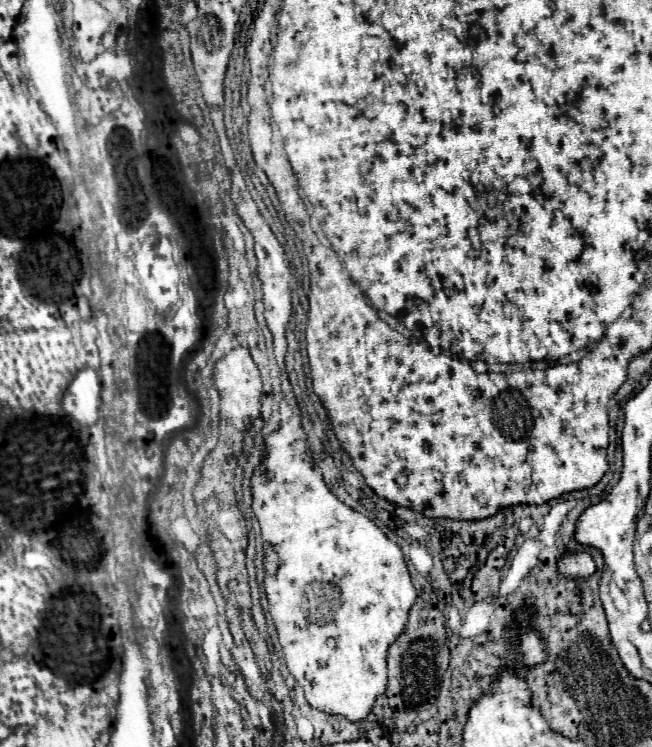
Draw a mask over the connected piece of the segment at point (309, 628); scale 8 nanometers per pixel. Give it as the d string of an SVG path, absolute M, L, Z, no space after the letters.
M296 406L296 412L292 416L292 420L288 424L284 424L278 432L270 434L266 438L266 462L256 470L254 478L252 478L252 510L260 522L262 528L262 540L266 546L270 546L274 550L274 554L264 554L264 566L266 566L266 576L264 576L264 590L268 596L268 606L270 606L270 616L274 620L276 626L276 634L278 634L278 642L282 646L284 652L284 660L286 666L290 670L290 674L298 680L298 684L302 686L306 700L312 708L330 712L330 714L340 714L344 718L348 718L350 722L360 722L364 720L372 706L376 704L376 698L380 694L384 694L386 684L388 684L388 676L386 676L386 652L388 646L400 636L400 632L406 628L408 622L408 612L416 600L416 588L410 580L408 574L408 566L404 562L402 550L364 514L352 510L350 506L346 506L342 500L338 500L330 488L324 484L322 474L318 468L314 468L312 456L310 456L310 446L306 440L306 434L302 430L302 422L300 422L300 412Z

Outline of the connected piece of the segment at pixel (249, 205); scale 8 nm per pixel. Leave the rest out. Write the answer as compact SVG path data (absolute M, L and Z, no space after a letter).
M230 166L230 172L232 172L232 200L236 204L236 210L238 210L238 216L244 220L246 228L252 232L254 236L254 242L256 242L256 258L258 258L258 278L262 282L262 292L264 292L264 306L266 306L266 322L268 322L268 328L272 332L272 338L274 338L274 356L276 356L276 362L282 370L282 390L284 390L284 396L286 398L294 398L294 392L292 392L292 386L290 386L290 380L288 380L288 374L284 370L284 354L286 354L286 328L288 328L288 320L290 320L290 312L292 312L292 306L290 306L290 284L292 284L292 272L290 272L290 266L288 266L288 258L286 258L286 252L284 252L284 246L278 242L278 238L274 236L274 232L270 230L270 226L266 224L266 220L258 214L256 210L256 204L246 188L246 182L240 174L240 170L236 166Z

